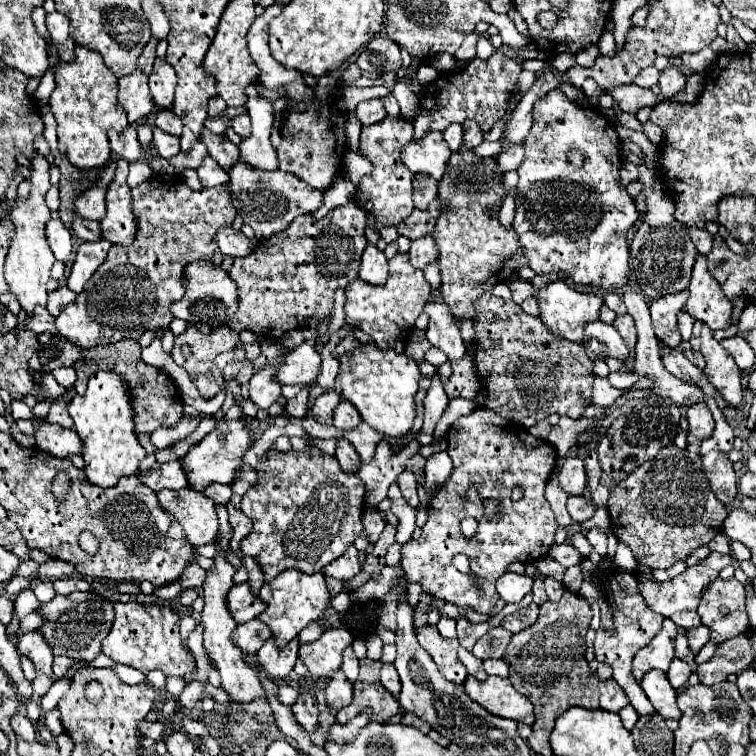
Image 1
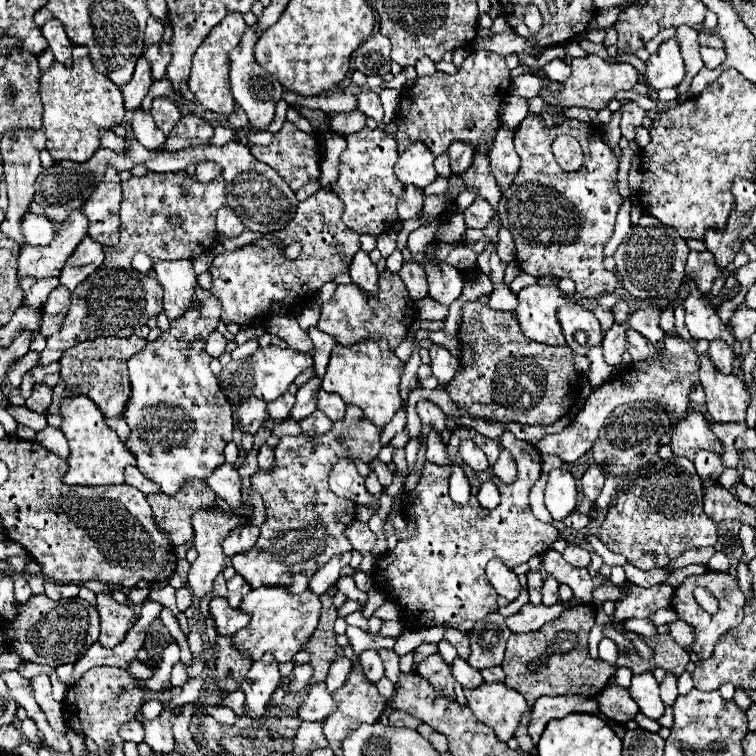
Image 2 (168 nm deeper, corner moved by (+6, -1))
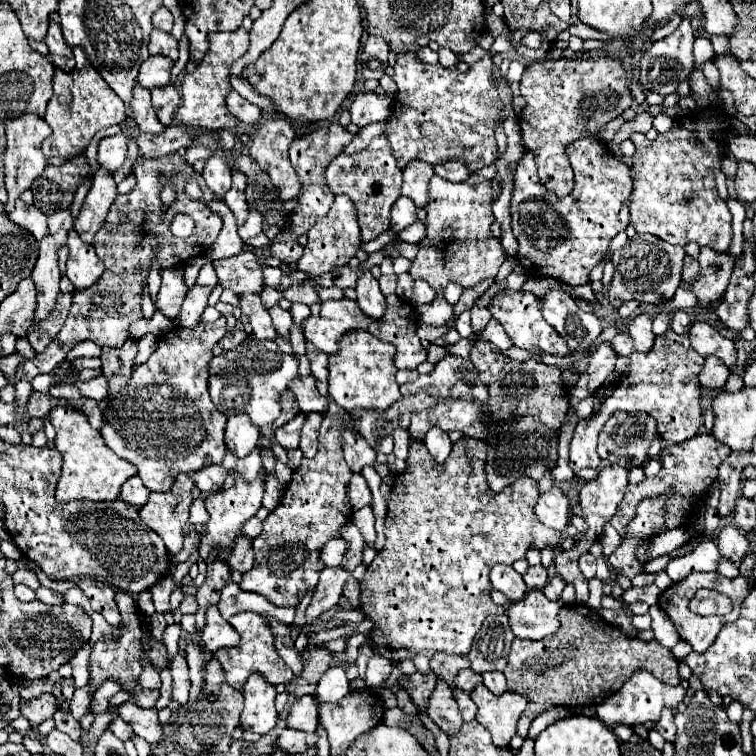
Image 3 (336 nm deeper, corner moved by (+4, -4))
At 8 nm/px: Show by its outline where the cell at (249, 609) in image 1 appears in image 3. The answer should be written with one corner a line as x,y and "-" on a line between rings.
208,607
206,611
206,627
202,631
202,645
210,651
218,651
222,647
234,647
240,635
230,627
230,623
220,615
218,607

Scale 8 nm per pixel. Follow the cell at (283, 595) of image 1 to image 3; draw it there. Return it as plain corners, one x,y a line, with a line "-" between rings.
242,611
242,613
236,613
232,619
230,619
230,625
240,633
240,643
236,647
226,647
226,649
218,649
214,653
214,657
222,663
222,669
226,673
226,681
234,687
234,689
242,689
248,675
250,673
262,673
264,679
272,685
278,685
278,683
290,683
290,679
294,677
290,667
280,659
276,647
274,647
274,633
272,633
272,627
268,623
268,619
262,615
262,613
252,613
252,611

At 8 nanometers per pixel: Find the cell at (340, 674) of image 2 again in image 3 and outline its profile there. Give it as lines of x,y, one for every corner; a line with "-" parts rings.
332,665
318,681
316,697
320,703
334,703
350,691
350,681
346,677
344,665

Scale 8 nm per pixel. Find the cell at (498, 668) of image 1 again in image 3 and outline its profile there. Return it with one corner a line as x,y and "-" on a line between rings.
492,671
492,673
484,673
484,685
494,693
494,695
502,695
506,691
506,677
502,671

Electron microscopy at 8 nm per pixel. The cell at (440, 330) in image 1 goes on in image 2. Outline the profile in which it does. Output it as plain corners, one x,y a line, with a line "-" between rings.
434,344
430,348
430,368
432,368
432,376
438,380
440,386
446,386
452,382
456,370
458,370
458,358
452,356
446,348

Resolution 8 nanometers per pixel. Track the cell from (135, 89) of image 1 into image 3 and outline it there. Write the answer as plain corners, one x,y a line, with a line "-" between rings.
148,57
138,73
138,83
140,87
146,87
152,91
154,87
164,87
170,81
170,69
172,61
168,57

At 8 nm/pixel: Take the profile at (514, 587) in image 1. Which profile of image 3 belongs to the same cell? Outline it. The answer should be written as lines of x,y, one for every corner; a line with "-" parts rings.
494,565
490,571
492,587
504,593
510,601
518,601
526,595
526,583
512,565

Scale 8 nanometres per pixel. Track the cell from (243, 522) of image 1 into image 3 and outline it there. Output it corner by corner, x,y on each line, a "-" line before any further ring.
242,535
236,539
234,543
234,551
228,557
228,565
240,573
250,571
250,567
254,565
254,549
252,549
252,539

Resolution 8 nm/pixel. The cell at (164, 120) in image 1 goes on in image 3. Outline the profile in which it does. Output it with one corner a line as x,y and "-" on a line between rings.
172,85
152,89
152,105
156,109
158,119
164,123
164,127
170,127
176,115
176,109
180,105
180,95

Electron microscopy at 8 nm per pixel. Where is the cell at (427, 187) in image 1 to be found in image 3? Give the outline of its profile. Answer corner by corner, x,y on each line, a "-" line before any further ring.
400,197
394,205
392,205
392,231
398,233
400,229
412,225
416,221
416,207
414,203
410,203
410,199

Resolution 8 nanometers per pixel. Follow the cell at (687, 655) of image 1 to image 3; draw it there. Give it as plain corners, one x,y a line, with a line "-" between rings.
582,603
566,605
560,611
560,623
562,627
542,641
512,641
508,665
504,669
504,675
508,679
508,691
520,693
528,699
528,707
518,721
520,737
528,735
532,719
548,705
598,705
602,703
602,699
616,693
638,669
650,671
656,679
668,685
680,683
676,657
656,639
642,641
640,637
626,637
618,627
606,623
598,615
598,611

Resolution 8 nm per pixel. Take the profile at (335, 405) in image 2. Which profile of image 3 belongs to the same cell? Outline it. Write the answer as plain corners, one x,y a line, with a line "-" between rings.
312,375
306,377
306,379
294,379
288,387
294,397
298,399
298,407
304,411
304,413
310,413
310,411
316,411
316,413
326,413
328,409
328,397
322,397
312,381

